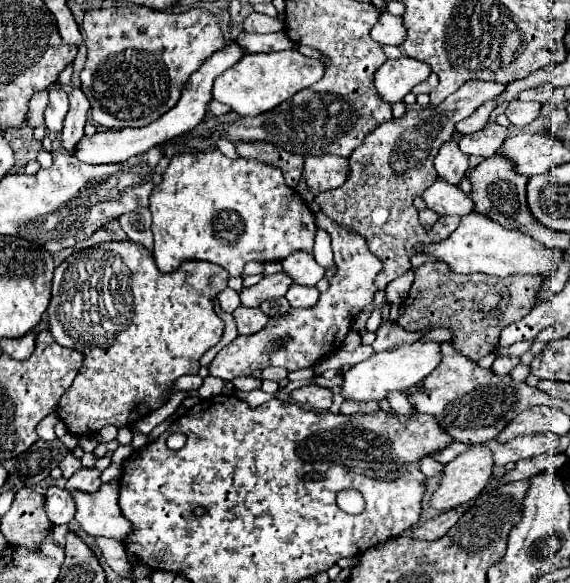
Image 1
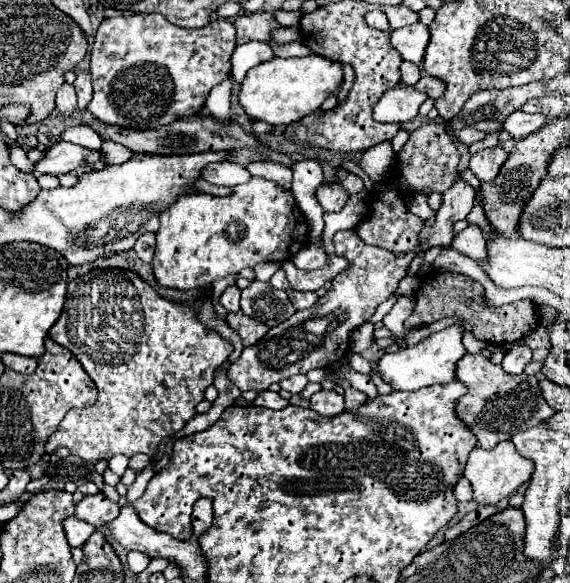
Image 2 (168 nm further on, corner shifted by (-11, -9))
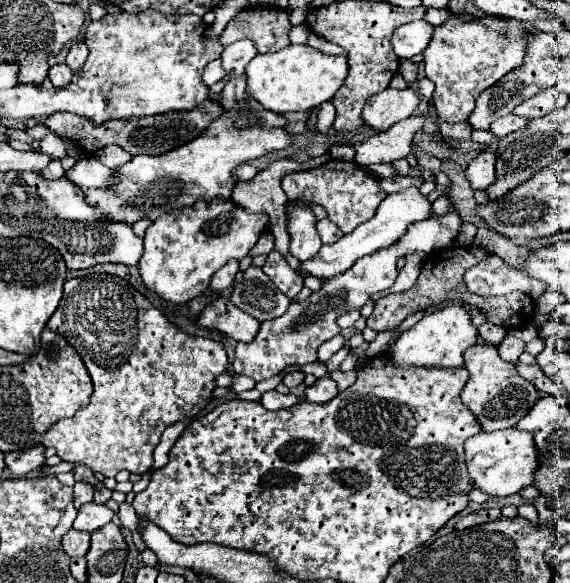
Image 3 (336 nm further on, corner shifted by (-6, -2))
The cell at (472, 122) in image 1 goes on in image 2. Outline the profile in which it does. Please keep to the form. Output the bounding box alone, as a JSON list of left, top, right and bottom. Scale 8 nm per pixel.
[455,128,485,146]

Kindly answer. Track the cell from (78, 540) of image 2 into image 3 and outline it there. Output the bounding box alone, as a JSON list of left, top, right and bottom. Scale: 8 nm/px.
[62,529,90,557]

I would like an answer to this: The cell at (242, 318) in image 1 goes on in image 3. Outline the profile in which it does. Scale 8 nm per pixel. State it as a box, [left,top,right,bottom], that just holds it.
[198,297,260,343]

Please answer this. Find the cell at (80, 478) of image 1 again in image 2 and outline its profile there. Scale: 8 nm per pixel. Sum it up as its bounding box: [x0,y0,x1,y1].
[75,494,119,528]

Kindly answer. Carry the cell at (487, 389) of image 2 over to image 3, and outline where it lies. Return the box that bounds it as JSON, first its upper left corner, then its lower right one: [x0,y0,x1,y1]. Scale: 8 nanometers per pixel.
[462,345,540,431]

